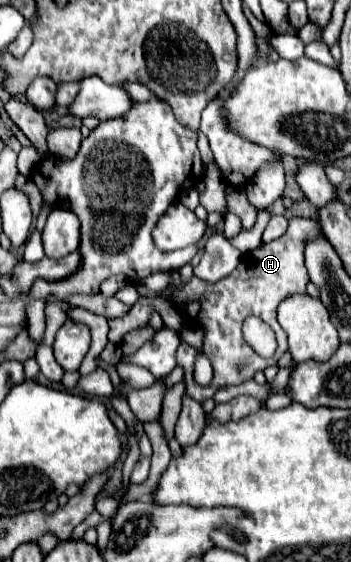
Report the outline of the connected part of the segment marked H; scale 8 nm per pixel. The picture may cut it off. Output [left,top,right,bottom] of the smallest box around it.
[170,217,320,403]

